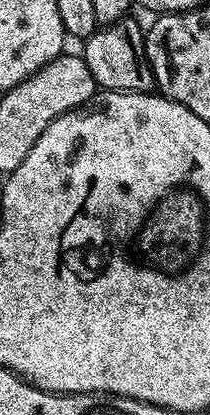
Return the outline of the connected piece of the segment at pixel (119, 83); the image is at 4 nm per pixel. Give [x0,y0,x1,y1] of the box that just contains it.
[84,16,155,94]

